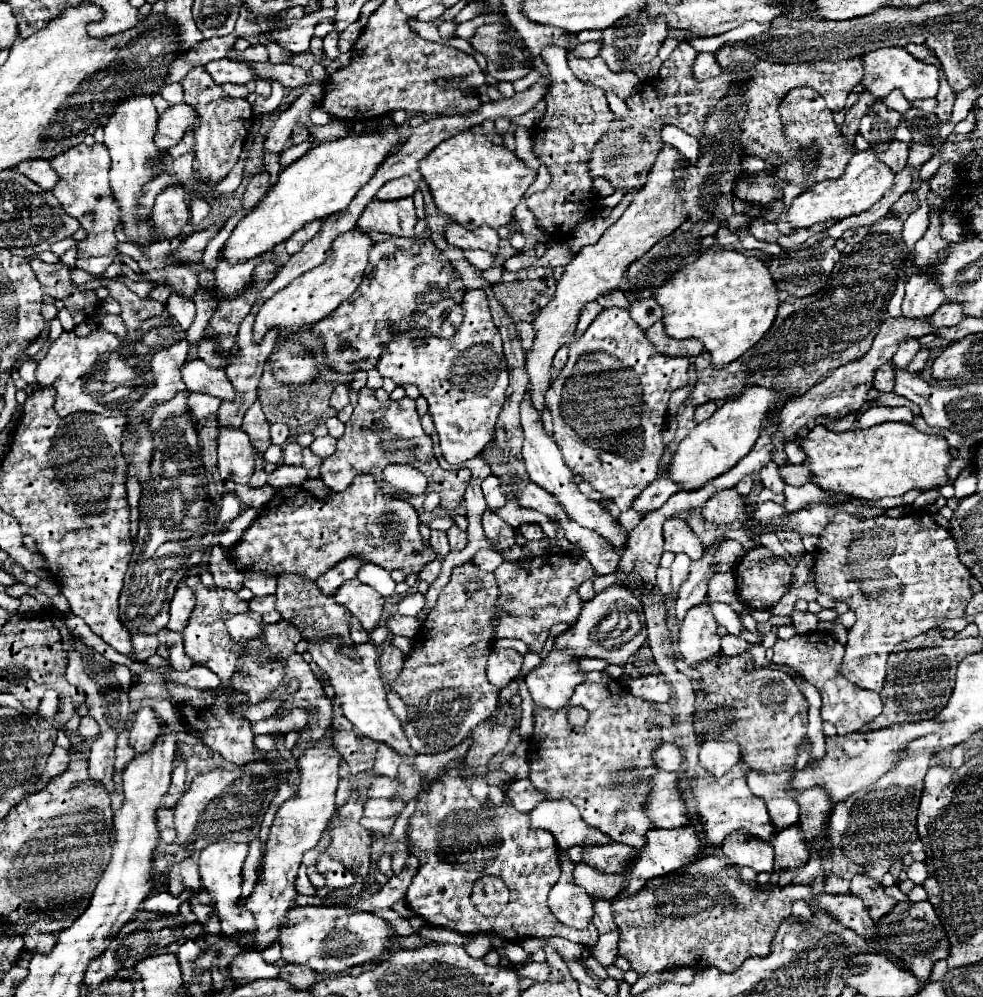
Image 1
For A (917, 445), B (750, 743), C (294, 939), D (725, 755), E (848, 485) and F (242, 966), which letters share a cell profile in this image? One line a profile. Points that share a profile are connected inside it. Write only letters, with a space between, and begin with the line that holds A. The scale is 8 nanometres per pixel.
A E
B
C
D
F

